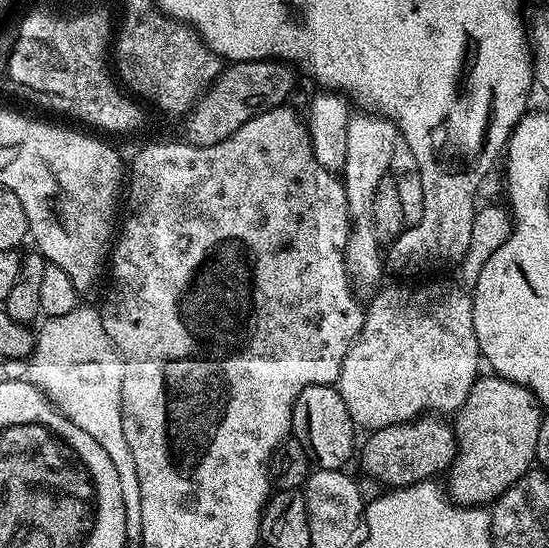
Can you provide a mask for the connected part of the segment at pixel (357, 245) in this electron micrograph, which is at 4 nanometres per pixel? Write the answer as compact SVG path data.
M374 112L360 113L352 113L349 130L345 132L347 155L341 177L345 188L345 202L349 204L351 231L349 240L345 240L343 259L352 283L360 291L374 291L384 281L385 258L373 224L373 199L377 196L377 184L381 184L381 180L388 177L390 170L387 169L394 164L399 146L401 150L401 135L399 127L392 119Z

